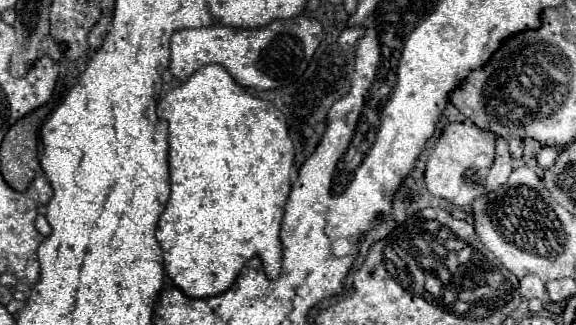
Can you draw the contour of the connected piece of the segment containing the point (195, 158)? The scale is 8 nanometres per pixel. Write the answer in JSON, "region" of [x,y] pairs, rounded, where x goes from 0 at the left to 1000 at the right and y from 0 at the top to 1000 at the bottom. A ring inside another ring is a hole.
{"region":[[[351,200],[330,243],[323,243],[313,268],[299,274],[274,317],[274,354],[285,372],[292,372],[292,391],[295,391],[295,582],[299,582],[299,600],[295,600],[292,631],[288,631],[288,649],[278,668],[274,711],[271,711],[271,735],[278,742],[278,754],[285,766],[285,834],[288,834],[288,846],[326,914],[365,914],[365,908],[392,895],[406,871],[406,858],[413,852],[424,809],[438,791],[448,791],[462,846],[469,858],[479,858],[490,834],[490,754],[486,754],[483,717],[486,717],[486,686],[490,686],[490,668],[493,668],[493,631],[497,631],[497,612],[500,612],[503,575],[507,575],[503,520],[510,514],[510,446],[507,446],[500,415],[495,357],[472,317],[427,286],[406,249],[399,218],[389,212],[385,200]]]}

